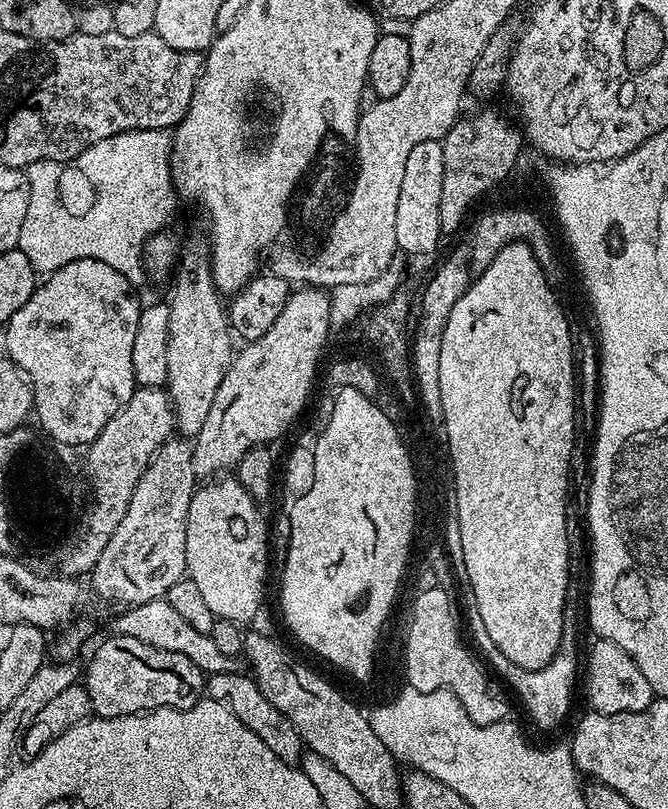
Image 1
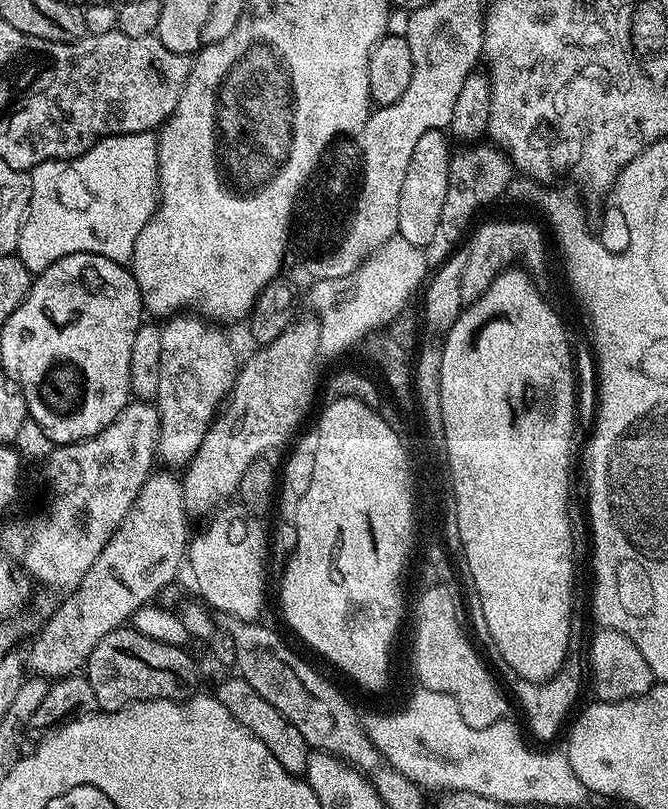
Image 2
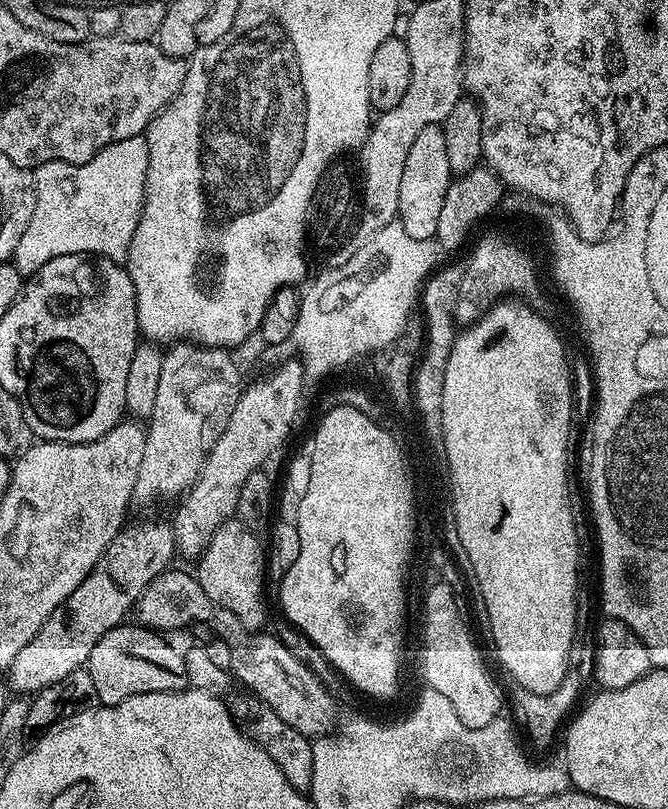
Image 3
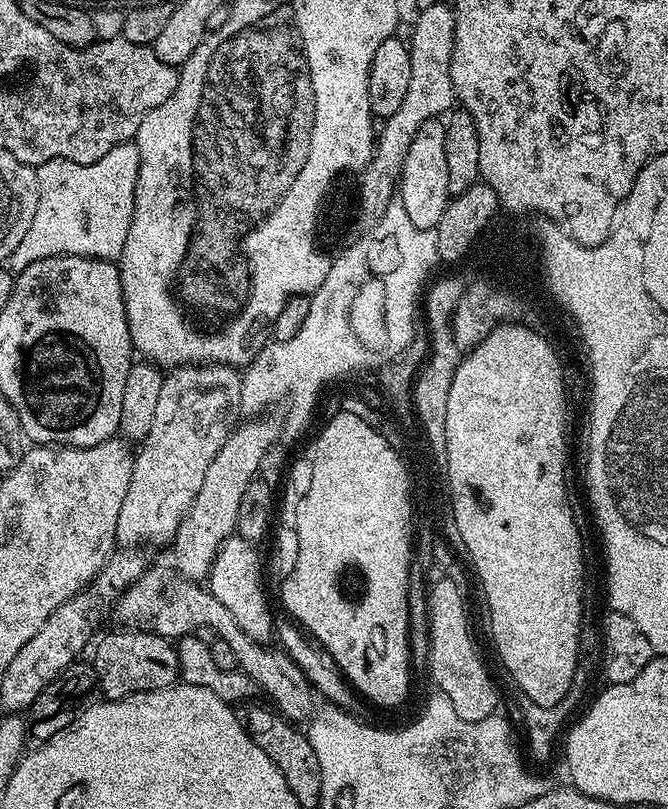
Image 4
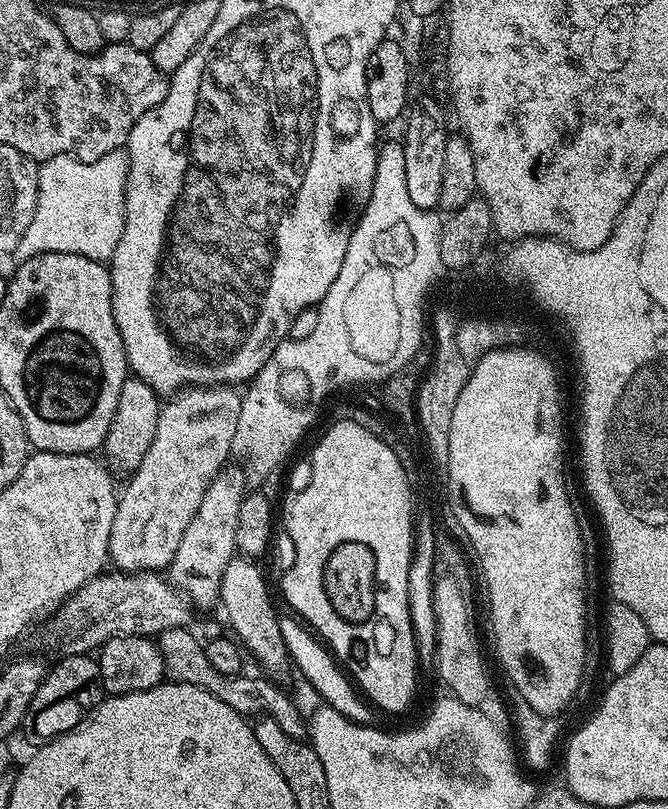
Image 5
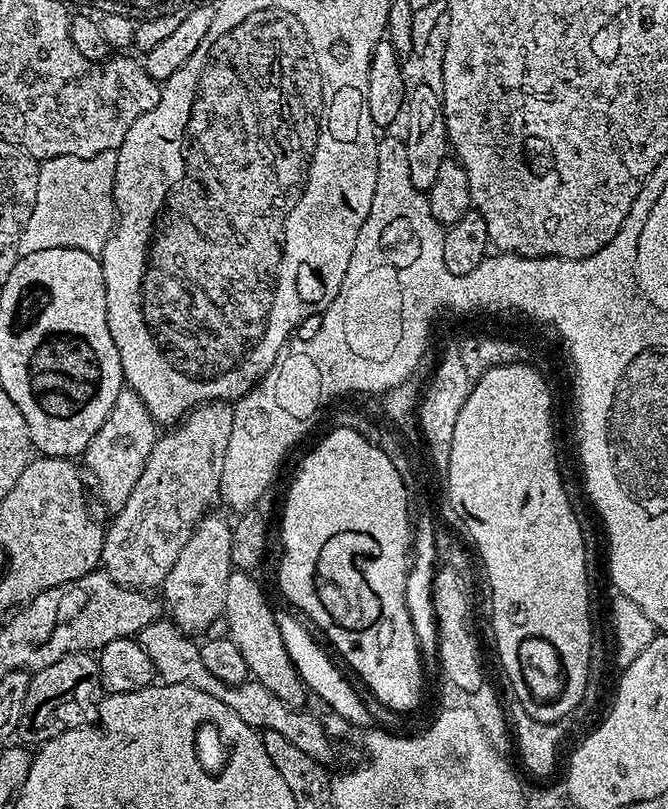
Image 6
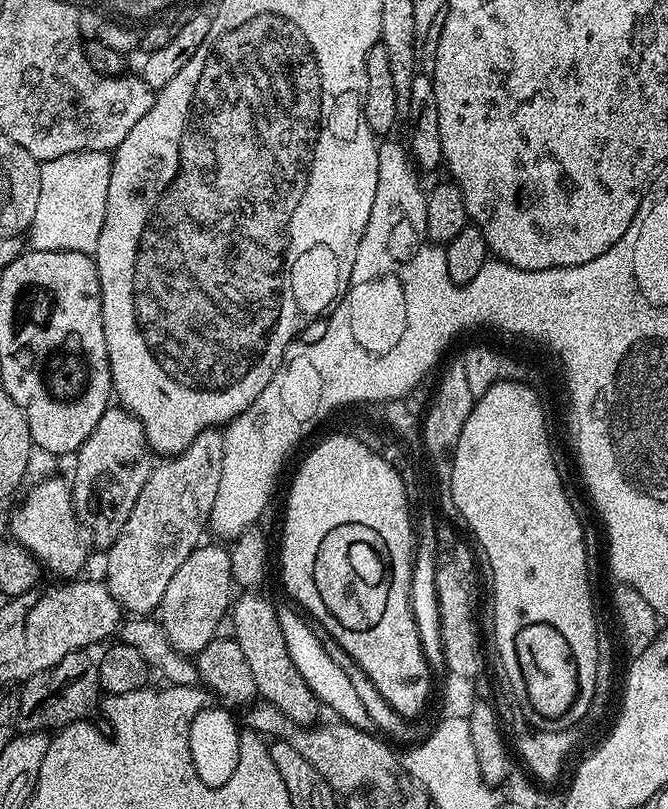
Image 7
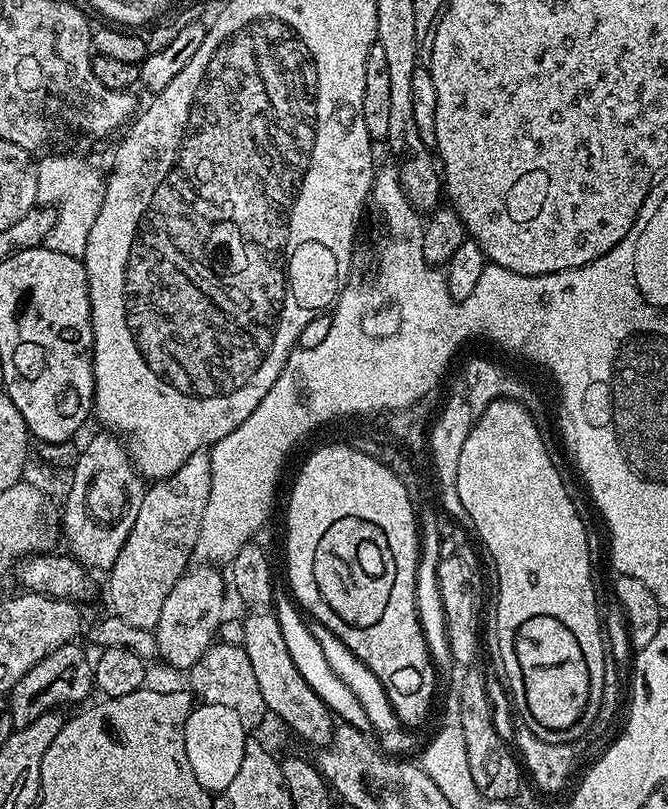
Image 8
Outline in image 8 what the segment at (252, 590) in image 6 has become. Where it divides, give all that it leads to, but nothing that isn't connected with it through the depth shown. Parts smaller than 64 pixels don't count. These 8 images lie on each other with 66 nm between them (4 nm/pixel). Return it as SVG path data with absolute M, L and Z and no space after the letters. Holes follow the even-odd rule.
M271 611L252 612L243 617L244 642L242 647L254 666L254 679L262 689L262 698L269 713L277 716L296 736L301 736L308 744L327 746L334 739L334 715L306 684L306 679L298 672L290 658L290 649L282 638L281 627Z

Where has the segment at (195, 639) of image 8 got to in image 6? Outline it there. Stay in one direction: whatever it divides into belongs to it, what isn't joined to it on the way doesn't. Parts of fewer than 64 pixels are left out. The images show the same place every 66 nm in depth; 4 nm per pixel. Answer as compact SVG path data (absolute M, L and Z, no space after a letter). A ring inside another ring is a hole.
M205 515L192 532L190 542L182 546L174 570L166 574L162 585L162 604L172 623L189 634L207 633L210 622L223 616L226 606L226 582L232 567L232 524L220 516Z

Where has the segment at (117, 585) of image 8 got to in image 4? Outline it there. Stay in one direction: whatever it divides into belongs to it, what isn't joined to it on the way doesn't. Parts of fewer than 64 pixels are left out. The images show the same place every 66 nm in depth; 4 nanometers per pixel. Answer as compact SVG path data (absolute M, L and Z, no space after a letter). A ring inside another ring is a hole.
M186 364L171 369L158 390L158 402L154 405L154 419L150 430L144 436L132 461L130 487L126 498L122 498L122 510L118 510L116 543L120 546L144 546L140 544L171 545L184 513L194 502L206 469L214 462L214 454L222 450L226 438L237 427L236 415L241 415L240 406L241 373L226 364Z

